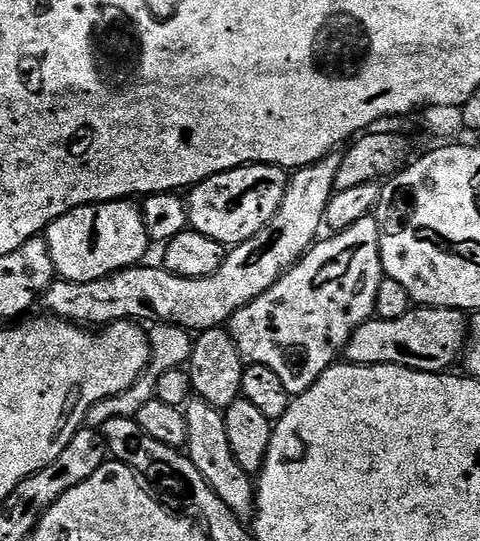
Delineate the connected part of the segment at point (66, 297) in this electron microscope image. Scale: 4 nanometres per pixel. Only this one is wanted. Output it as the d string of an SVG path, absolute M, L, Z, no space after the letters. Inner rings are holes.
M329 157L320 159L317 163L311 163L308 167L298 167L291 172L286 197L282 199L282 205L278 213L263 227L257 235L250 237L244 243L235 244L225 254L222 265L218 273L210 277L201 279L187 279L178 277L165 271L163 266L148 267L149 265L137 265L127 267L125 271L117 271L115 275L107 275L105 279L98 281L70 281L59 277L52 282L42 296L42 307L44 307L49 316L65 319L67 323L77 325L87 325L92 329L103 329L109 323L118 323L121 321L159 321L161 324L175 324L177 327L183 327L192 333L209 331L211 327L224 327L250 301L262 297L266 289L273 285L291 269L295 263L303 259L304 254L310 248L316 246L325 230L326 209L330 205L333 194L336 191L336 178L340 168L340 159Z

